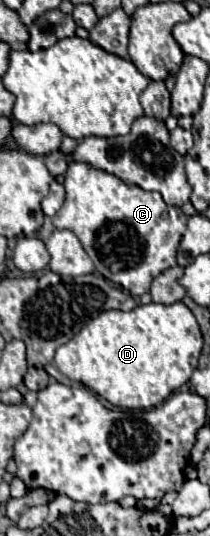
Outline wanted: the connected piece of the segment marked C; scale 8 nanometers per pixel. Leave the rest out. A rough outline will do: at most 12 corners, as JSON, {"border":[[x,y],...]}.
{"border":[[82,161],[52,223],[130,295],[176,265],[188,217]]}

